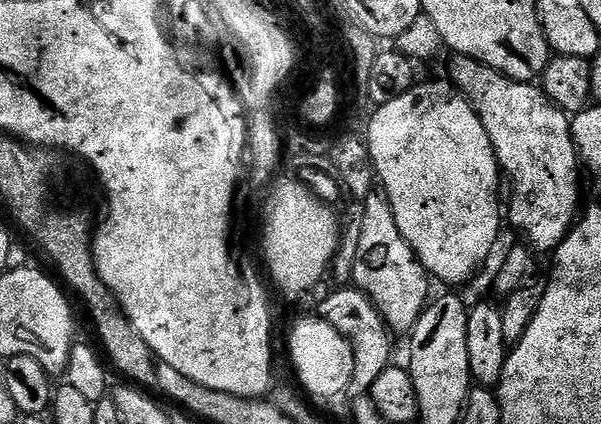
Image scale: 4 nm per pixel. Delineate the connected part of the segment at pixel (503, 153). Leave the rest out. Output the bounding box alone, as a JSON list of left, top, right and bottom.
[449,55,584,253]

